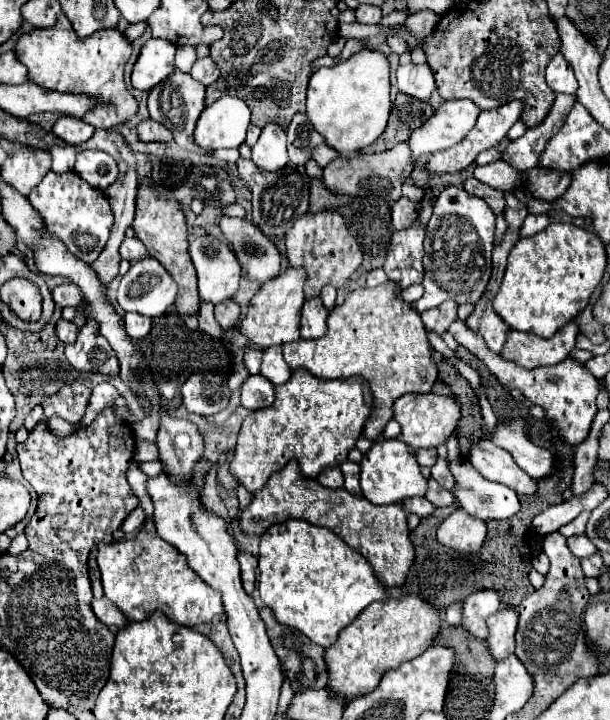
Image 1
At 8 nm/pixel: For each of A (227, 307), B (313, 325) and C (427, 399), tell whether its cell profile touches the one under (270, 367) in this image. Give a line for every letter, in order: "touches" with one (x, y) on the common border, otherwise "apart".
A: apart
B: apart
C: apart

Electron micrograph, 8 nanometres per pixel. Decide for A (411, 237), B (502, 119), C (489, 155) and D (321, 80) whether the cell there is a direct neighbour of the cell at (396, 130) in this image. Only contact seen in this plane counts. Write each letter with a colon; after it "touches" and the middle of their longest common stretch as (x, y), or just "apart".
A: apart
B: apart
C: apart
D: touches (383, 131)

